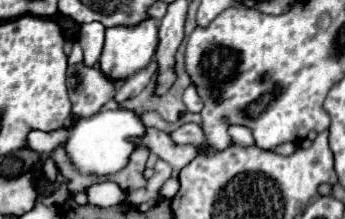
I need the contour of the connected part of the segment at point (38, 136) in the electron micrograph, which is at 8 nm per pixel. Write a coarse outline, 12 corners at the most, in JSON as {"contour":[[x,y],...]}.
{"contour":[[31,130],[29,148],[49,154],[67,142],[69,130]]}

